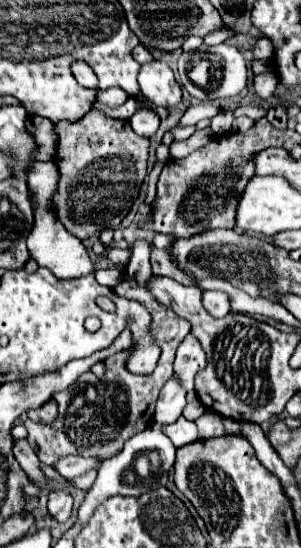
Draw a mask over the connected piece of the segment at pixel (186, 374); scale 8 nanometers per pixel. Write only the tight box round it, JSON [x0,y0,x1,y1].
[174,334,206,390]

